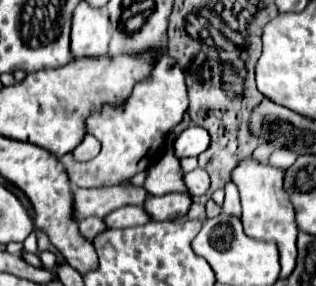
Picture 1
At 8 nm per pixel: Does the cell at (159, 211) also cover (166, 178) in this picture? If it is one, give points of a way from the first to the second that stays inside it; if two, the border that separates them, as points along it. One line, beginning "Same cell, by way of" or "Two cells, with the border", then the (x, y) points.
Two cells, with the border (148, 195), (159, 197), (171, 195), (174, 193), (180, 193), (180, 195), (187, 195), (192, 197)

